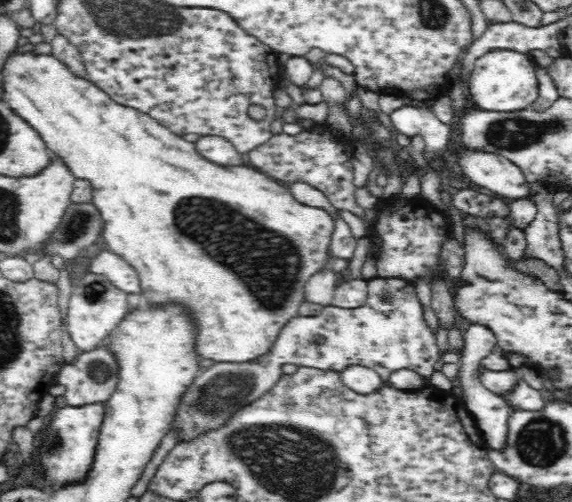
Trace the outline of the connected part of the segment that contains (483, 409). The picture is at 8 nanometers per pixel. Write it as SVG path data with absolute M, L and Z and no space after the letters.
M471 323L464 333L464 341L460 360L458 362L459 372L457 372L457 382L459 382L460 396L463 406L467 409L469 418L472 418L473 424L477 424L480 439L483 440L487 449L493 452L503 452L507 450L508 420L510 418L511 404L509 401L499 395L487 390L480 381L480 368L482 359L494 351L497 345L496 336L493 331L482 324Z

